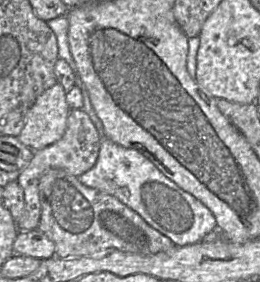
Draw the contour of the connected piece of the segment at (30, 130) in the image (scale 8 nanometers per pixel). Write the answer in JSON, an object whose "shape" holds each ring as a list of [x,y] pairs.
{"shape":[[[57,82],[37,98],[28,113],[23,130],[17,137],[22,144],[38,151],[62,138],[71,110],[66,94],[63,86]]]}

